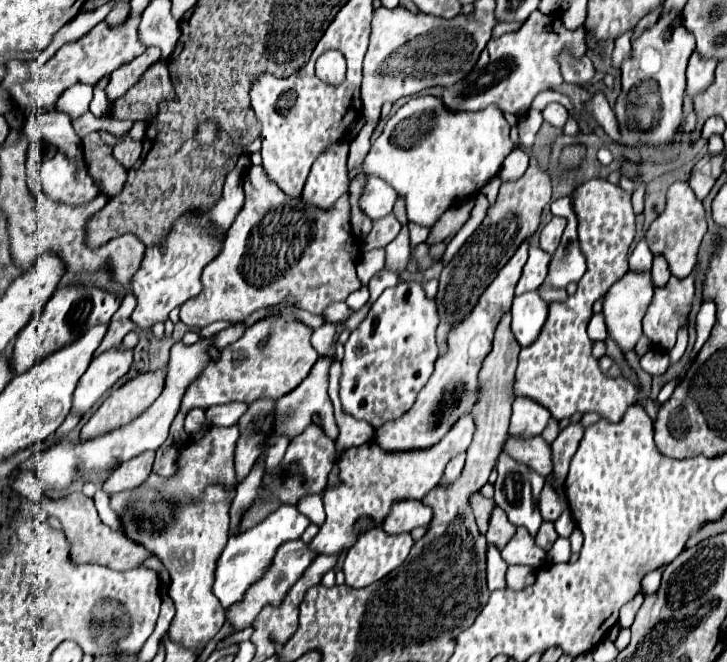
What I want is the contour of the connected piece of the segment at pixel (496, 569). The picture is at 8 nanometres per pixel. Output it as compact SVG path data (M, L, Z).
M490 545L488 547L488 589L490 591L506 587L506 569L508 565L500 557L500 551L494 545Z

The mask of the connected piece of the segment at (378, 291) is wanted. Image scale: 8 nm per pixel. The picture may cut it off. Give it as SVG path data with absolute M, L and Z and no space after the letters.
M386 269L380 271L380 273L374 273L372 279L370 279L370 283L368 283L368 289L370 289L370 303L374 303L374 301L384 293L384 289L394 287L394 285L398 285L398 273L386 271Z

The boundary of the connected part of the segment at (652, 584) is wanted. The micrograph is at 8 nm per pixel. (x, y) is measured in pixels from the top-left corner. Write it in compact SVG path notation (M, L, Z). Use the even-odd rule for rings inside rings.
M664 567L662 569L654 569L652 573L646 573L644 575L641 585L644 589L645 595L654 594L654 591L657 591L660 587L660 582L662 579L662 571L664 571Z

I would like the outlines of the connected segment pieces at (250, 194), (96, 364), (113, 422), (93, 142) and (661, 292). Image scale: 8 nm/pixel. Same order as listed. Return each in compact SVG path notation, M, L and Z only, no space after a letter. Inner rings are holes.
M250 165L244 173L246 203L238 213L234 225L228 231L224 251L204 269L204 289L200 297L190 299L180 309L180 319L192 329L202 329L214 321L244 321L260 307L296 305L314 315L320 315L330 303L346 301L352 291L358 291L362 283L356 277L356 261L360 255L358 241L350 231L350 205L348 195L340 197L336 205L324 213L320 207L310 205L298 197L284 195L274 183L268 181L264 169Z
M112 347L90 363L88 371L82 375L76 391L72 411L86 413L120 377L128 373L132 365L132 349Z
M160 367L156 371L148 371L148 373L142 373L134 379L130 379L128 383L124 383L120 389L112 391L110 397L98 407L98 411L90 417L90 421L82 427L82 433L80 437L82 439L88 439L88 437L100 437L100 433L110 433L112 429L118 429L120 425L126 425L128 421L136 419L138 413L142 413L144 409L148 409L156 397L160 397L162 389L164 389L164 381L166 381L166 367Z
M90 133L82 139L82 153L92 177L100 183L100 191L112 197L118 195L126 181L126 169L112 157L110 147L98 133Z
M694 273L684 279L670 277L666 287L656 287L652 303L642 319L644 335L654 347L666 351L674 347L676 333L686 323L686 315L694 301L694 277Z

